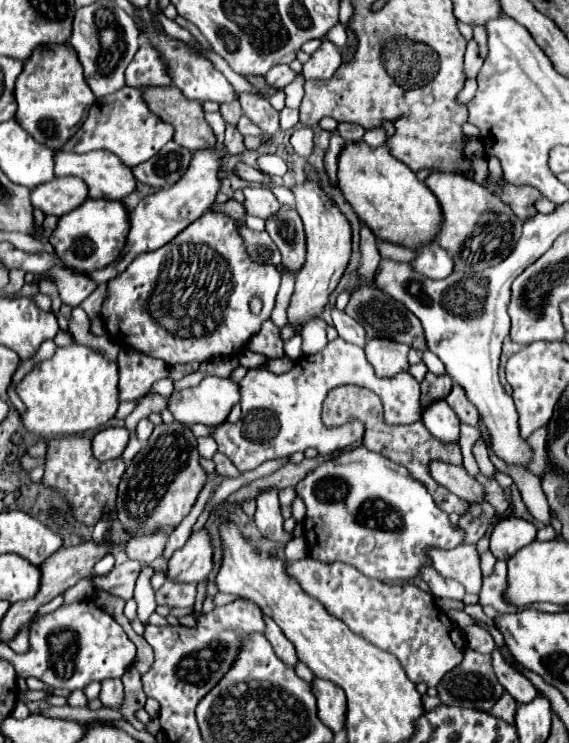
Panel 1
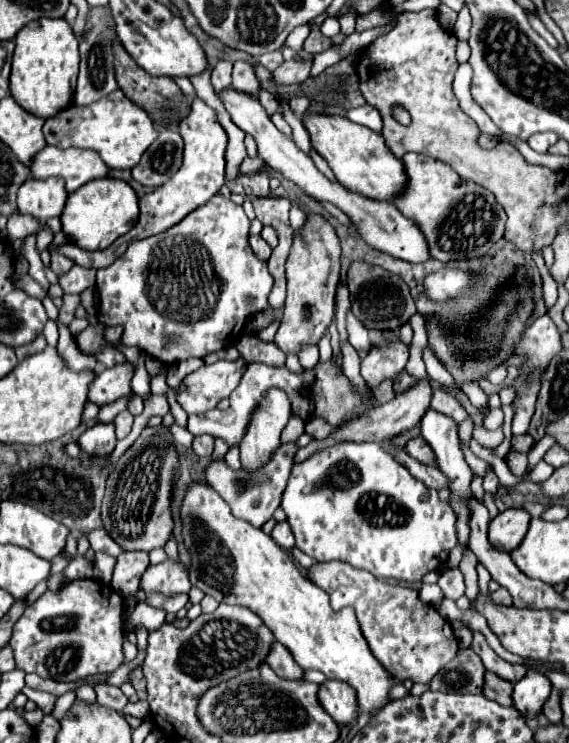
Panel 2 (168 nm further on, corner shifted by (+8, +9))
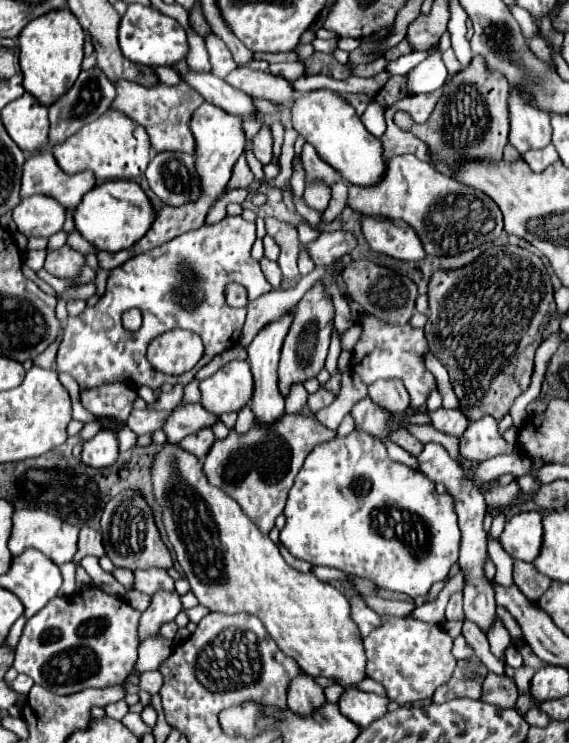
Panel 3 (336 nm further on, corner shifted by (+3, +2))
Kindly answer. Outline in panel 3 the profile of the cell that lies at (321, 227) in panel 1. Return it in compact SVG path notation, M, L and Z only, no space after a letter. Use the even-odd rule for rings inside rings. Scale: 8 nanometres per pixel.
M323 282L315 284L295 306L295 318L285 338L281 360L279 360L279 392L283 398L289 396L293 384L305 384L311 378L317 378L325 364L325 356L331 340L331 324L333 324L333 304L329 296L323 292Z

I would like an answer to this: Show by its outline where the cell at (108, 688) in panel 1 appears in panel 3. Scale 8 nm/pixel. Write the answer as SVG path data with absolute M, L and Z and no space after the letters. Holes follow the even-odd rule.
M119 700L119 702L109 704L109 706L105 708L105 712L107 712L107 716L109 716L109 718L113 718L113 720L121 720L121 718L129 712L129 708L127 708L125 700Z

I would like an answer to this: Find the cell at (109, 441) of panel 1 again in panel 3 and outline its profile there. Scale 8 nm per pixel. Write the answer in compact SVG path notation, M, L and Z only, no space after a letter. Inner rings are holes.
M101 430L95 438L87 440L83 444L83 452L81 452L81 460L93 468L105 468L115 464L119 456L117 450L117 436L109 430Z

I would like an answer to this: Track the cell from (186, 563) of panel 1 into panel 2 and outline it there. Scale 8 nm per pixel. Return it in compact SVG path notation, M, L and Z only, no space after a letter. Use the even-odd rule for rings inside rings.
M166 559L164 563L158 563L154 567L148 567L142 575L142 589L148 591L160 591L164 595L174 593L188 593L190 579L188 579L188 567L176 559Z

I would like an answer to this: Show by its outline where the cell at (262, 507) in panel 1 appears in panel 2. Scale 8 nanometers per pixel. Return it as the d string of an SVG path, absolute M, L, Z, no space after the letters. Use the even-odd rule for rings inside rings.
M280 389L268 391L268 397L256 409L256 415L250 421L250 427L240 443L242 469L256 473L272 459L276 447L282 445L280 433L290 419L290 403Z

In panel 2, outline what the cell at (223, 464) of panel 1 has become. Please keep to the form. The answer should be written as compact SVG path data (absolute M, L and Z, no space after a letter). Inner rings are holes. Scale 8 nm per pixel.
M200 435L200 437L194 437L194 445L192 445L194 453L198 457L210 457L212 451L214 451L214 439L208 437L208 435Z

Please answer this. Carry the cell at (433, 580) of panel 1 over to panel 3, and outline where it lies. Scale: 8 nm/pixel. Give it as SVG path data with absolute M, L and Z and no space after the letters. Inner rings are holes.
M455 592L447 604L447 610L445 610L445 618L447 620L463 620L465 614L463 614L463 600L461 600L461 592Z

